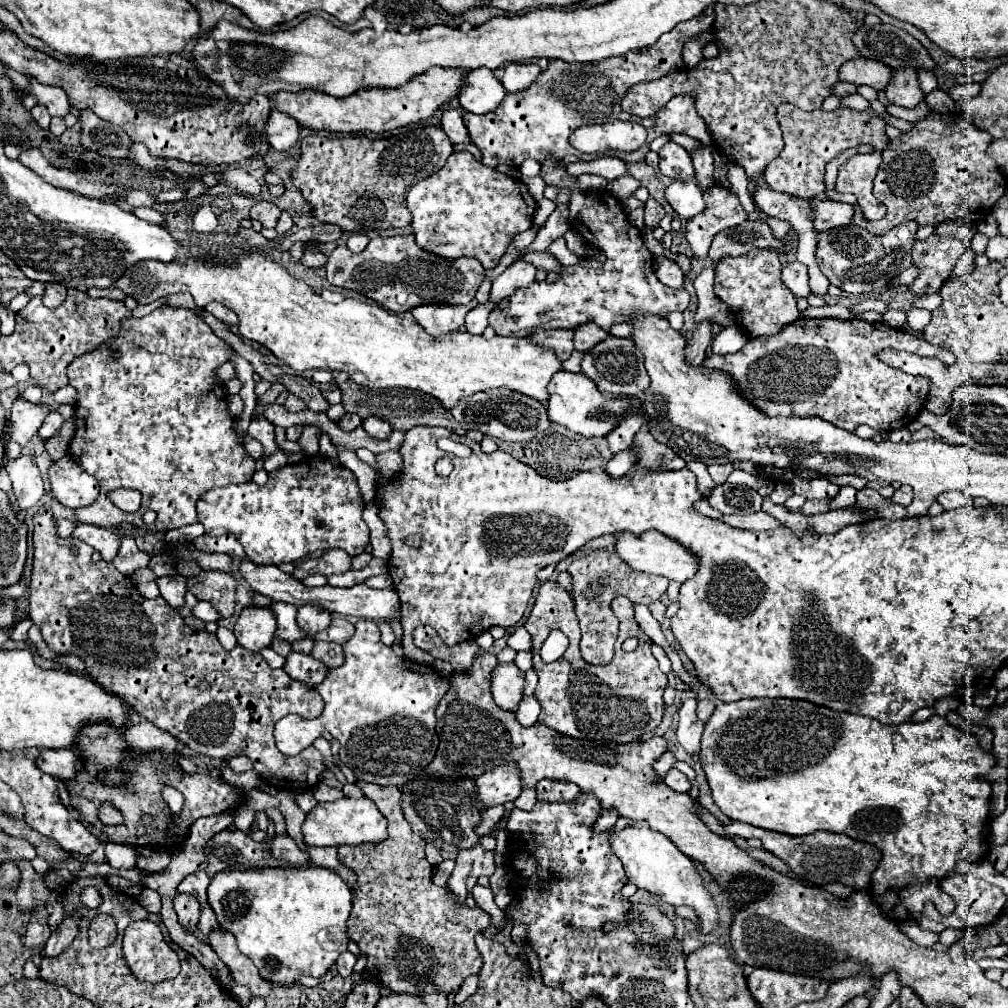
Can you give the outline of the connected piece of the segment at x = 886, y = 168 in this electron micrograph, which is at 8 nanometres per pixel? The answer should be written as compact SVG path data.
M931 112L927 118L919 120L911 134L905 134L899 140L891 140L891 146L883 150L883 162L875 176L873 192L887 206L887 216L879 222L865 220L853 194L841 194L835 190L839 166L845 164L855 154L869 153L870 145L849 148L829 162L825 184L825 194L829 200L852 204L855 208L853 222L867 228L869 232L883 236L887 230L895 228L901 222L915 220L923 224L941 224L945 220L967 220L981 222L989 216L993 204L1001 198L1007 186L1007 178L997 168L995 160L987 156L987 148L993 142L989 132L979 130L973 122L961 118L959 114L937 114Z

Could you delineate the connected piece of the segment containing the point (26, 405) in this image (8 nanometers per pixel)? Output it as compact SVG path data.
M15 398L11 406L11 418L9 418L13 424L11 440L17 442L19 446L27 446L27 442L37 434L45 412L49 412L47 406L31 404L23 398Z

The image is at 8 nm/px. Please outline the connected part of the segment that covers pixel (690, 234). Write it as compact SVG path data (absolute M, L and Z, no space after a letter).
M721 184L707 186L703 190L703 198L707 204L705 214L699 214L699 218L689 220L685 232L687 242L697 258L707 256L713 234L737 226L749 218L731 188L725 188Z

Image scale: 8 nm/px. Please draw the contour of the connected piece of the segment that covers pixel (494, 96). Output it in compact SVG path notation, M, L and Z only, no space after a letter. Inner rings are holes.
M489 68L471 70L465 76L465 84L459 94L459 104L463 110L473 114L489 114L497 110L505 94L507 92L503 84L495 78L493 70Z

